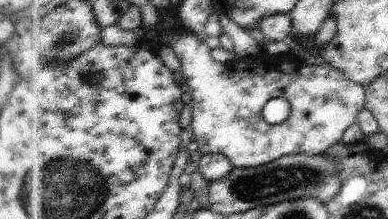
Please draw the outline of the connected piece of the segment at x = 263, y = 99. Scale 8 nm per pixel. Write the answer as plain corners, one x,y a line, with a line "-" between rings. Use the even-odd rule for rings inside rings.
173,31
170,43
166,45
178,54
185,82
191,88
194,121
190,128
194,131
194,140
197,141
200,152
203,156
210,153
225,154
236,167
261,167
288,155
327,153
344,141
347,130
358,122
361,112
366,108
367,86
354,82
343,70
338,70
327,62
313,65
303,62
301,57
294,56
293,53
270,56
264,50
251,59
220,64
213,58
209,44
193,32
-
279,97
289,100
292,112
284,123
272,126
263,118
263,110
273,98

